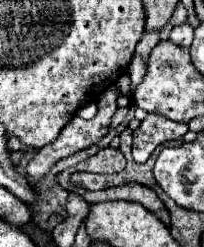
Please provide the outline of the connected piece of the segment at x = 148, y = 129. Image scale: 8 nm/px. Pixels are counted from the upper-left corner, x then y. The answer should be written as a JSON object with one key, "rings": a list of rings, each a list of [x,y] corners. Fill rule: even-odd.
{"rings":[[[148,113],[148,117],[134,131],[134,143],[132,143],[134,161],[144,163],[158,145],[178,139],[186,131],[188,131],[186,123],[176,123],[176,121],[170,121],[162,115]]]}

